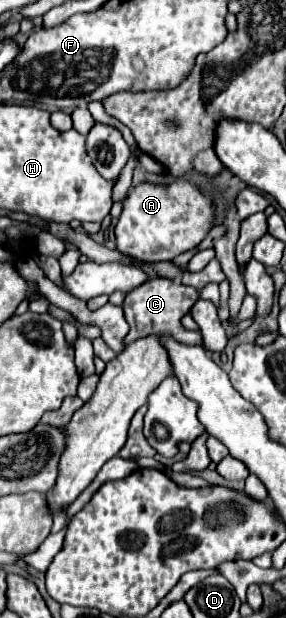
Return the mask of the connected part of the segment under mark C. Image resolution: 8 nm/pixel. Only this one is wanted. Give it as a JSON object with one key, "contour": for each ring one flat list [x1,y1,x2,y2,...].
{"contour":[[165,277,149,279,141,287,129,291,127,297,125,297,125,303,123,303,125,319,127,319,129,327,131,327,129,335,125,337,125,343,133,343,137,339,149,337,149,335,169,333,181,343,201,345,201,335,197,335,195,331,187,331,181,325,181,317,185,317,191,311,191,307,197,303,197,299,199,299,199,291,195,287,187,287,187,285,181,285,179,281,165,279]]}

